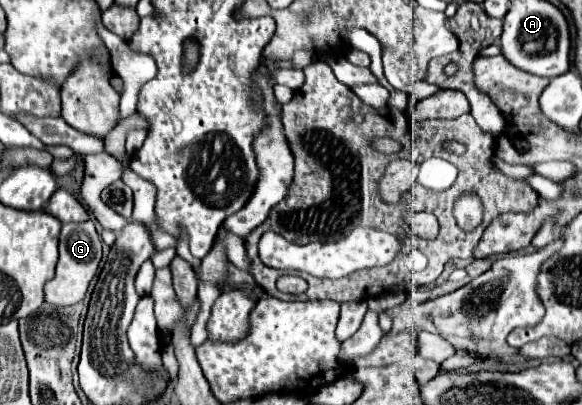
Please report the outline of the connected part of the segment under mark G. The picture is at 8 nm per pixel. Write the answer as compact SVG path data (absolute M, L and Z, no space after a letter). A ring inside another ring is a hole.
M93 221L85 223L67 223L59 235L59 261L55 277L45 285L45 301L59 307L69 307L83 301L91 279L97 275L103 253L101 253L101 237L95 231Z

